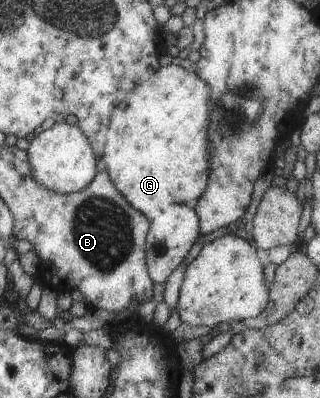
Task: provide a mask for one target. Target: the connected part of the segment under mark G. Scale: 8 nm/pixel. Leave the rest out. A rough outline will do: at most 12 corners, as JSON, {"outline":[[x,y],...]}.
{"outline":[[171,63],[112,112],[105,170],[149,220],[199,199],[209,86]]}

